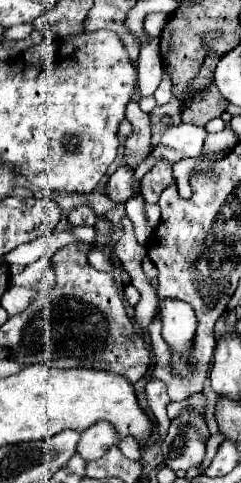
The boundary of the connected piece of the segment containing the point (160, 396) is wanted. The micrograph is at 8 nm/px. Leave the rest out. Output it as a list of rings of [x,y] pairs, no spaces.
[[[151,379],[147,383],[147,401],[154,416],[156,432],[159,438],[163,439],[169,429],[169,423],[171,423],[167,415],[167,405],[171,403],[169,393],[167,393],[167,385],[159,379]]]

